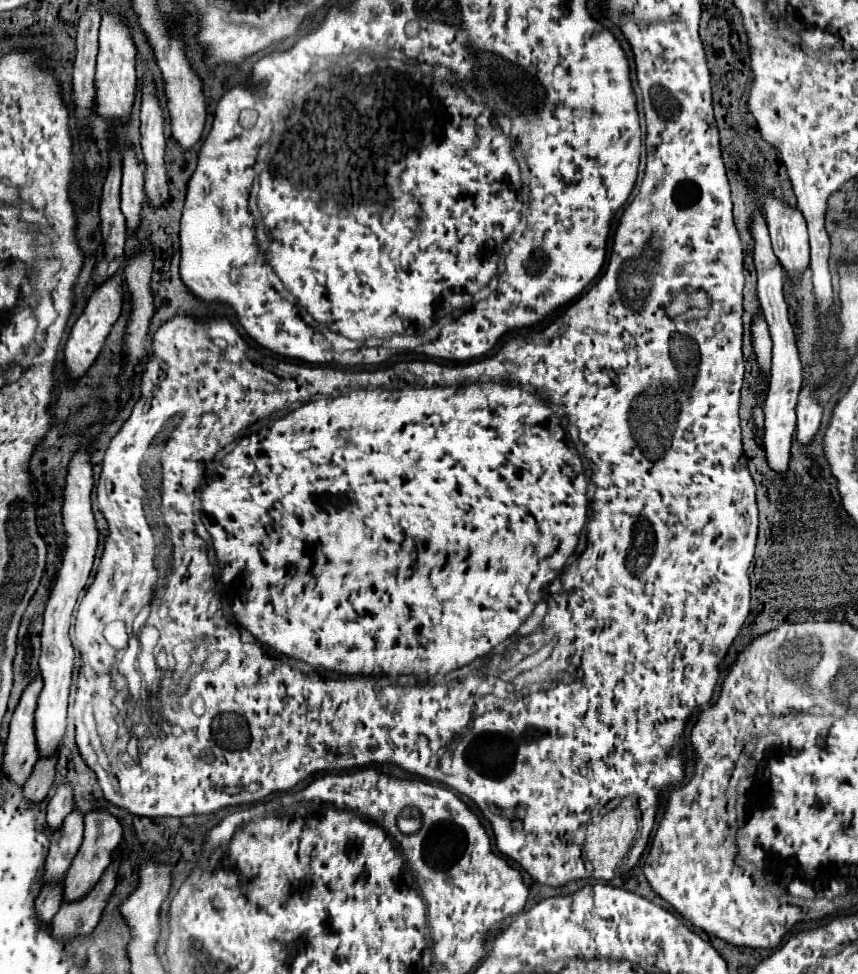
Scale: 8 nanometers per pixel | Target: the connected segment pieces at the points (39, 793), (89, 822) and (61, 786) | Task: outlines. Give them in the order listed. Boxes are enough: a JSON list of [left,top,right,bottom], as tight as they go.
[[24,751,58,803],[64,811,122,901],[48,781,74,831]]

